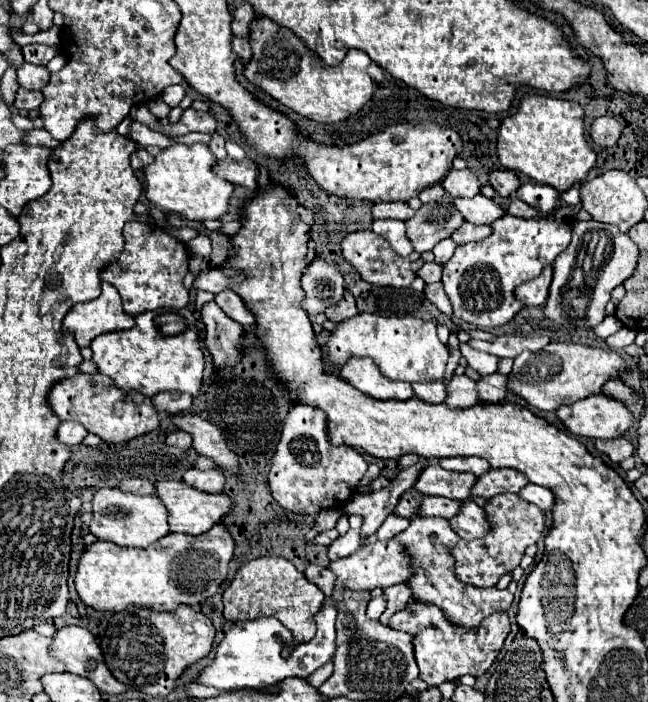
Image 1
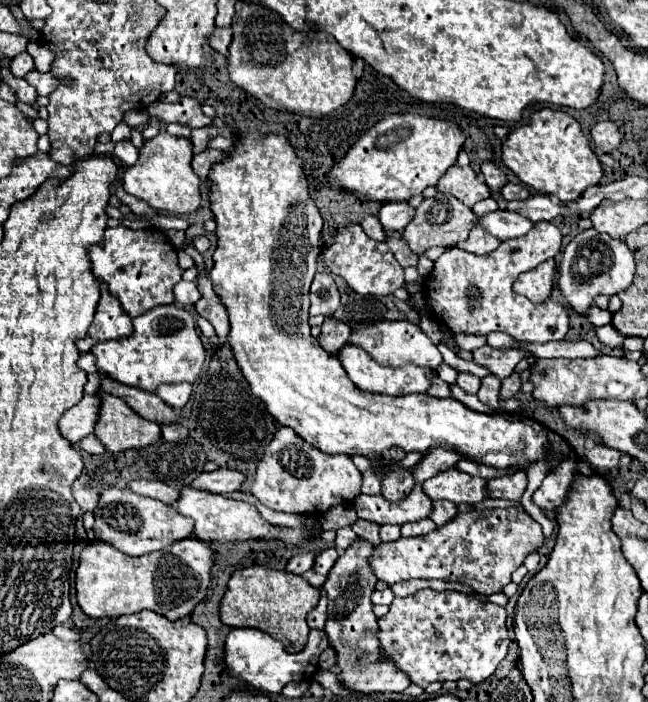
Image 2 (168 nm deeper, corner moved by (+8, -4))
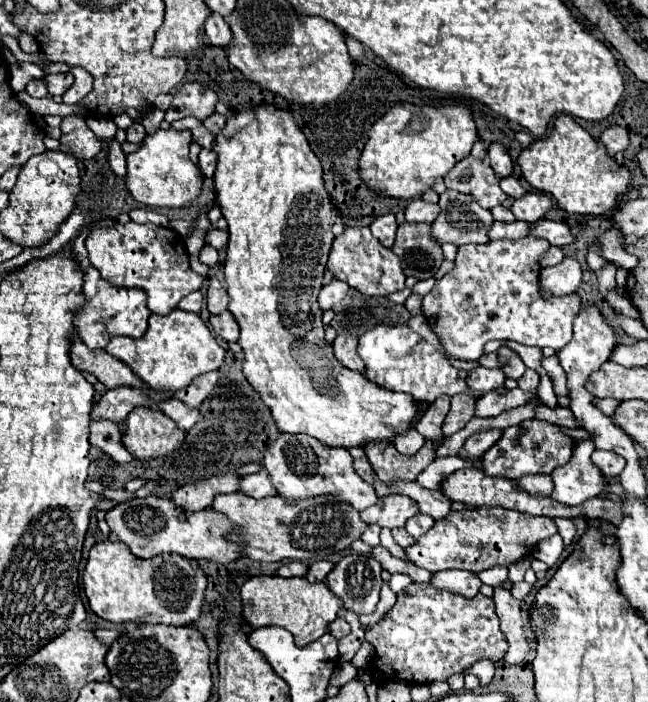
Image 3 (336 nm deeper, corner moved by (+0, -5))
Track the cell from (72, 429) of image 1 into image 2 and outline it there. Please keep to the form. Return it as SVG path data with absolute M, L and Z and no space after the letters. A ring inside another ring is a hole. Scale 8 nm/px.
M86 394L74 408L66 410L64 416L60 418L60 432L66 440L72 444L80 442L84 436L94 432L94 426L98 422L102 398L98 394Z

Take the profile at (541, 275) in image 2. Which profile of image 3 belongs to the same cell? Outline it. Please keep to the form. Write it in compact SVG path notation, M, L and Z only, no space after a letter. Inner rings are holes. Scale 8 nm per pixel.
M564 259L558 265L544 267L540 269L540 291L550 293L550 295L568 295L574 293L580 285L582 279L582 269L576 259Z

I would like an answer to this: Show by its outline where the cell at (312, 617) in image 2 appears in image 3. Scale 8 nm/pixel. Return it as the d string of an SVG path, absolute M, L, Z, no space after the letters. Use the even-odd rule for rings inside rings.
M342 613L336 617L336 621L334 621L332 625L328 625L328 633L330 633L330 635L334 635L336 639L342 639L344 635L348 635L348 633L350 633L350 625L346 623L346 619L344 619L344 615L342 615Z

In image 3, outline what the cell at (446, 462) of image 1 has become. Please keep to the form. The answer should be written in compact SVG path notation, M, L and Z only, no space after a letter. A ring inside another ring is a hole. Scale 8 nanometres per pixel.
M528 419L514 427L504 429L502 435L516 435L516 437L500 437L492 449L488 449L482 457L482 471L490 477L504 477L504 479L520 479L528 473L552 473L556 467L564 465L572 457L572 439L558 431L548 421Z

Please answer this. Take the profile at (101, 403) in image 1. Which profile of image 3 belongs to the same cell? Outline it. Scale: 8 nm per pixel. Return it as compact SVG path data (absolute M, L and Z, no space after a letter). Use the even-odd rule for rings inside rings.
M136 407L124 421L120 441L136 459L154 459L178 449L184 437L186 433L180 431L172 419L164 417L160 409Z

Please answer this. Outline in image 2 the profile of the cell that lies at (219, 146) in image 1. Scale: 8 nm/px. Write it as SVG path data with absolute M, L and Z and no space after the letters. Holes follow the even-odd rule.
M210 124L210 126L206 126L206 128L200 128L200 130L192 130L192 136L190 136L190 140L192 140L192 150L194 152L202 152L202 150L206 150L208 148L208 142L216 136L218 132L216 132L216 126L214 124Z

